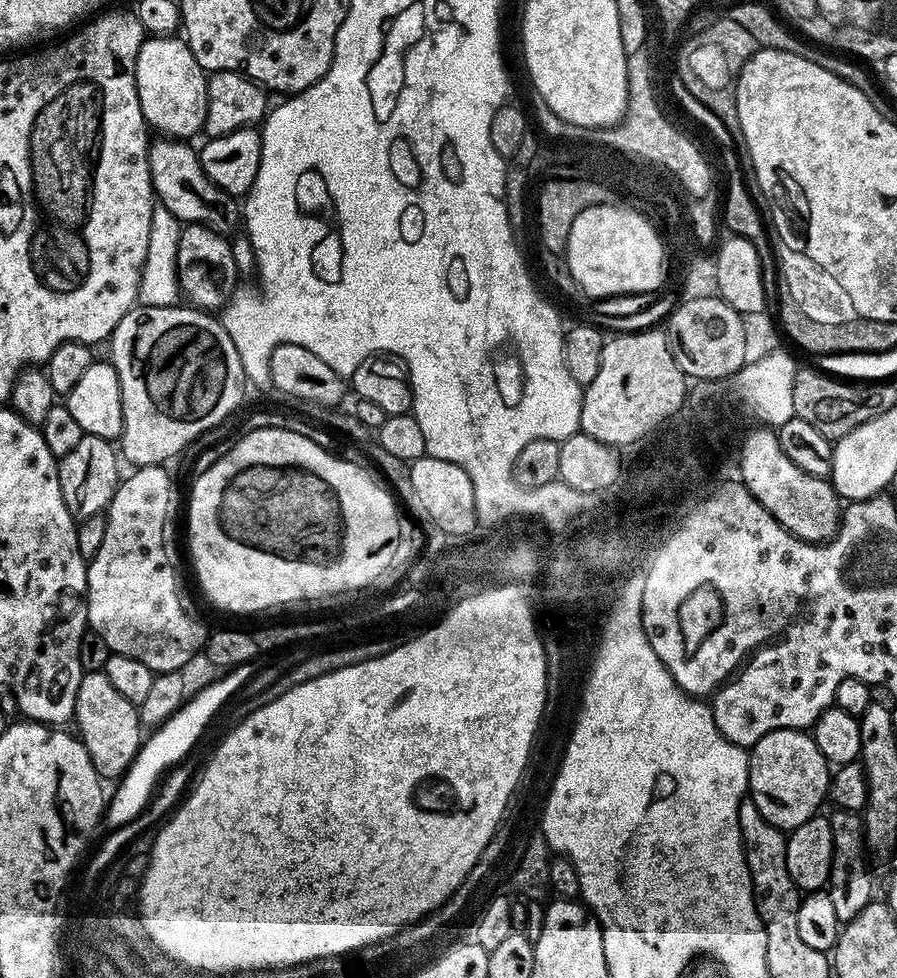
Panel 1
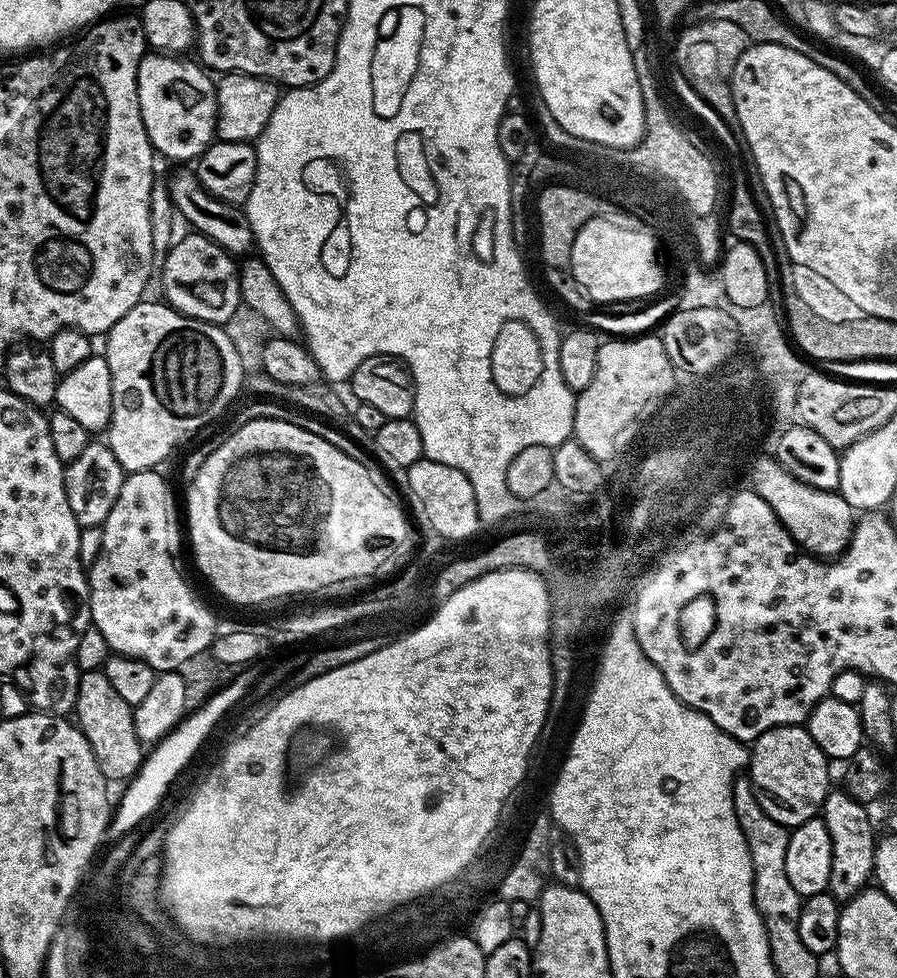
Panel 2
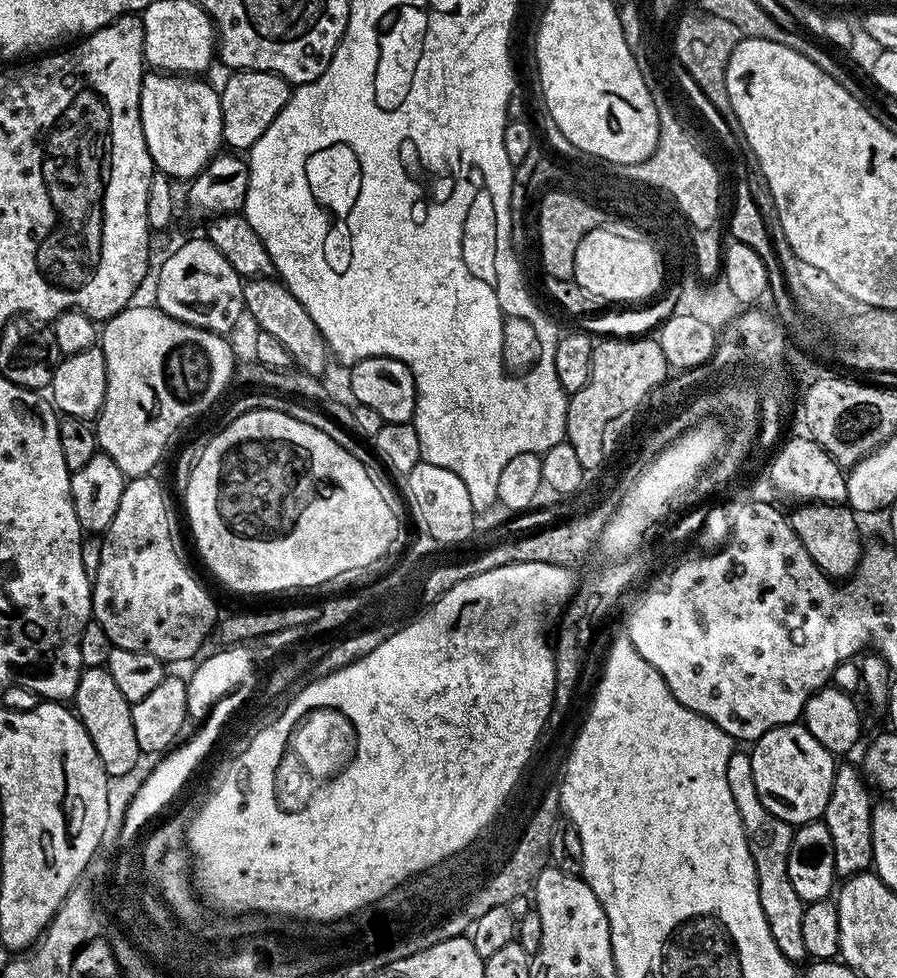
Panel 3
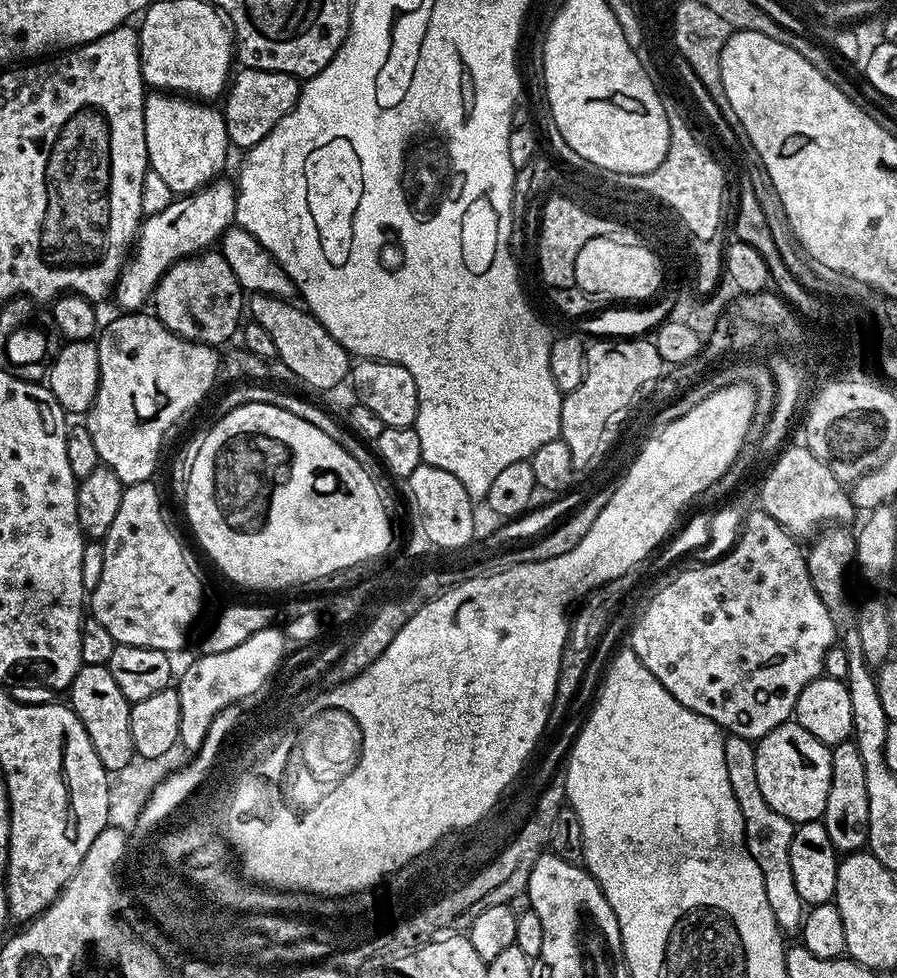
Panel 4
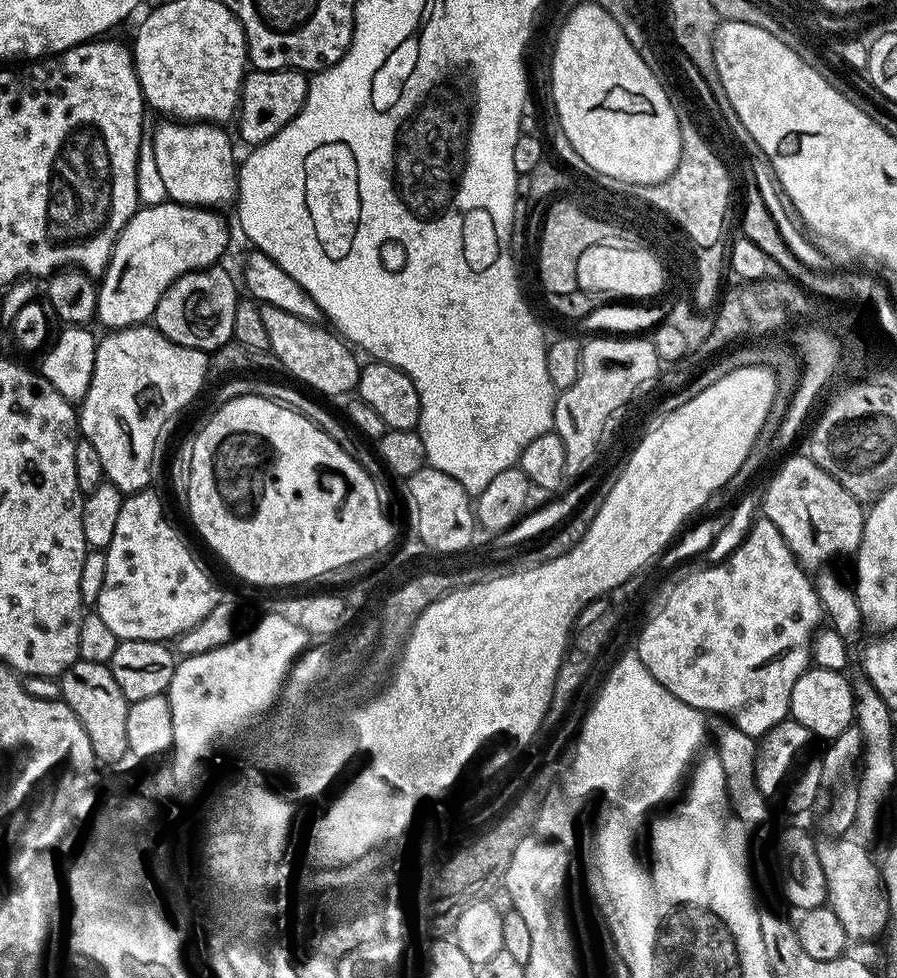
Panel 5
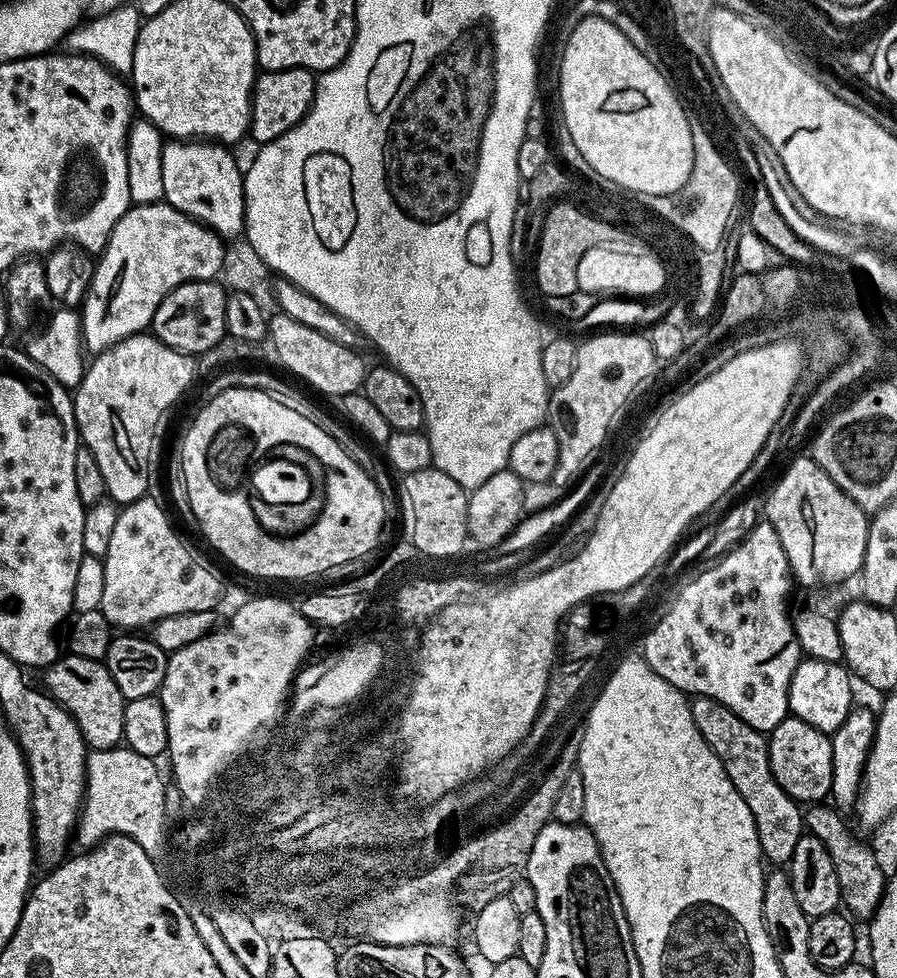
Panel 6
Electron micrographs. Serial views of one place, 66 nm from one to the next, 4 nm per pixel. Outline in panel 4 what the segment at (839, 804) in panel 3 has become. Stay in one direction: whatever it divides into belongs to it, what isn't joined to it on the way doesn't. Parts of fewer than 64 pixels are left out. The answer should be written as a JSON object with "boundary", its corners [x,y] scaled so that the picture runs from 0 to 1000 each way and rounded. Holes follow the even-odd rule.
{"boundary":[[[949,756],[928,765],[925,812],[921,815],[916,840],[933,872],[958,871],[968,862],[970,816],[965,812],[965,783],[961,783],[961,771],[957,771],[957,763]]]}

